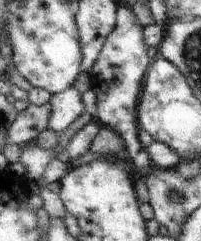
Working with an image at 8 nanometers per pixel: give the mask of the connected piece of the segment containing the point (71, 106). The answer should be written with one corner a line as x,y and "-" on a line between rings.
71,88
60,94
53,95
54,111
51,118
50,129
63,134
85,113
82,93
78,89

